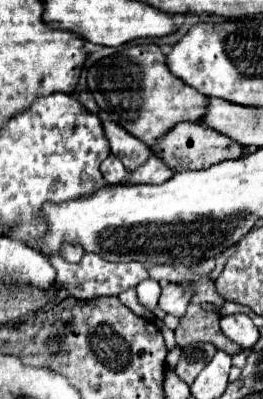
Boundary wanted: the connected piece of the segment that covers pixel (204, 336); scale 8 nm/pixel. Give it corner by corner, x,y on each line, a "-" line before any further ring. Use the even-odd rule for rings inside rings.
189,305
187,313
181,317
179,327
175,329
175,339
179,347
196,343
213,343
217,349
235,355
243,351
239,345
235,345
231,339
223,335
219,329
219,313
205,311
199,305

